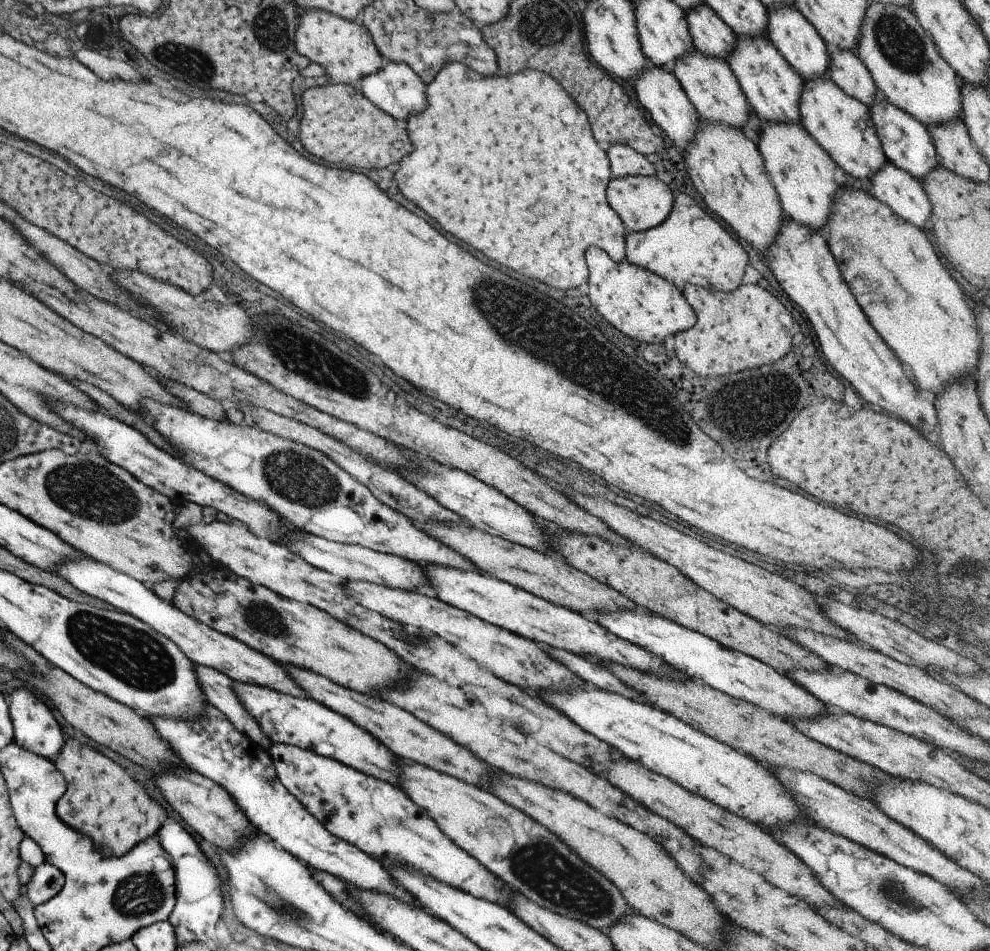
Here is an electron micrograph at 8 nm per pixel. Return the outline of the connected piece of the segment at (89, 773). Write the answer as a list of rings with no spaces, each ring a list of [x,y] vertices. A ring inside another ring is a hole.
[[[66,738],[53,761],[65,776],[67,790],[56,802],[55,814],[67,826],[87,835],[95,850],[103,856],[118,857],[138,842],[156,834],[166,819],[166,812],[139,784],[113,760],[97,750]]]

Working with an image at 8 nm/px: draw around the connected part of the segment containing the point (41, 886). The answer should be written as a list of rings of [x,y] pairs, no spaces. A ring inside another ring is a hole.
[[[45,862],[36,866],[27,884],[22,888],[32,906],[44,903],[61,890],[64,876],[58,868]]]

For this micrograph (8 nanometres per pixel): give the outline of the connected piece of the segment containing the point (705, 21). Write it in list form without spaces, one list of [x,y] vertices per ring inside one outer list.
[[[699,3],[684,12],[693,48],[703,55],[725,59],[734,49],[736,35],[709,6]]]

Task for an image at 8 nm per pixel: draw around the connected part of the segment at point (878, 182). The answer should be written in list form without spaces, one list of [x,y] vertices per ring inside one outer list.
[[[885,163],[870,176],[871,194],[897,216],[920,229],[930,216],[931,205],[922,184],[893,163]]]

